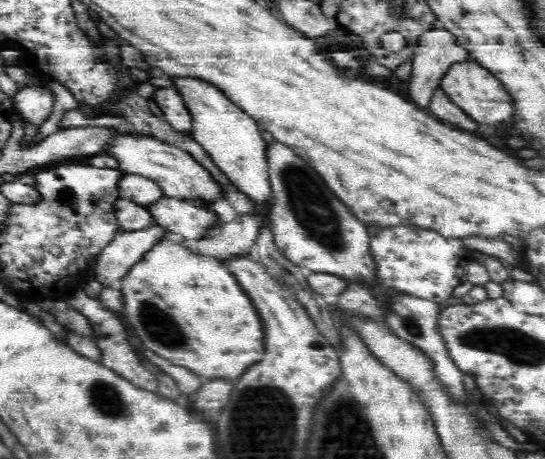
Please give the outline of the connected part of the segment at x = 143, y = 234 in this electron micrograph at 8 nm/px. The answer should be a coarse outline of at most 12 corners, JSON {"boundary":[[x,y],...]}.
{"boundary":[[155,224],[117,233],[98,253],[94,279],[121,280],[168,232]]}

